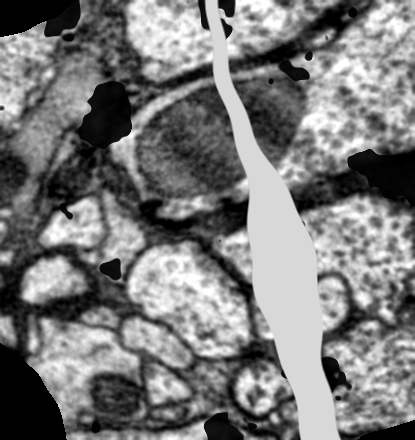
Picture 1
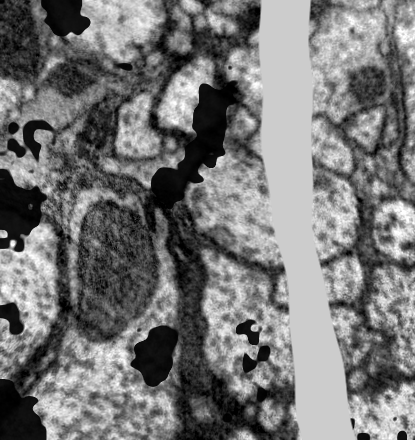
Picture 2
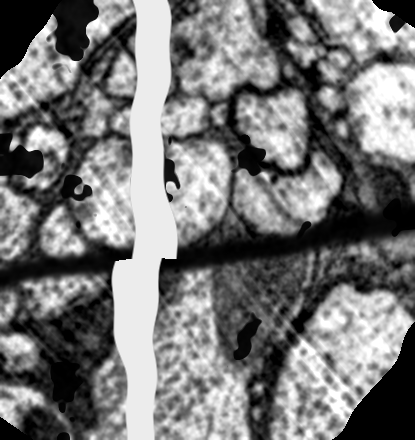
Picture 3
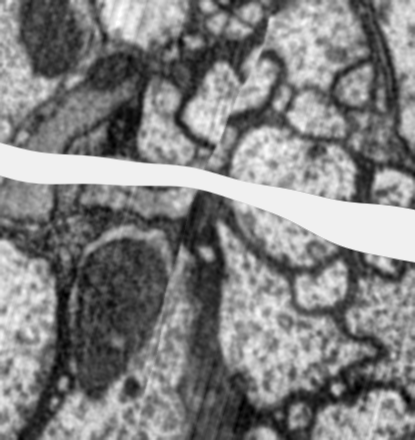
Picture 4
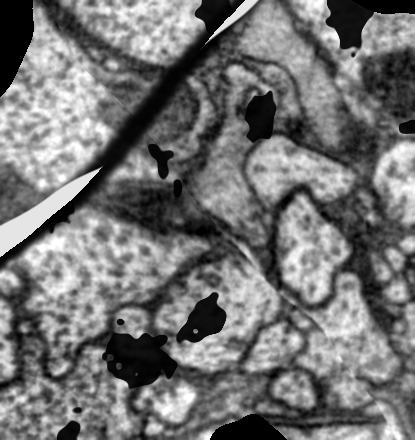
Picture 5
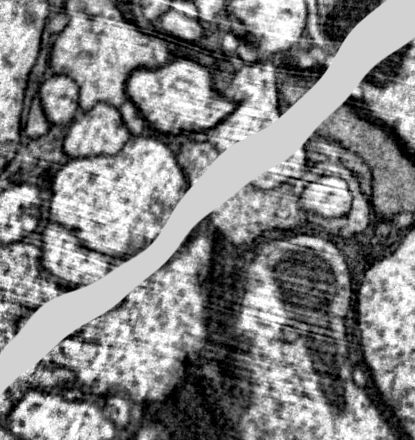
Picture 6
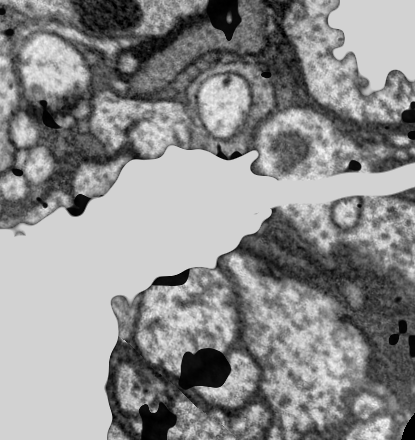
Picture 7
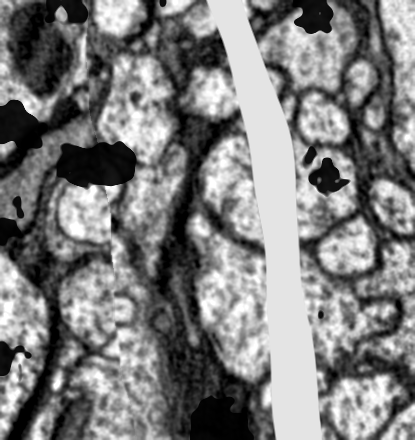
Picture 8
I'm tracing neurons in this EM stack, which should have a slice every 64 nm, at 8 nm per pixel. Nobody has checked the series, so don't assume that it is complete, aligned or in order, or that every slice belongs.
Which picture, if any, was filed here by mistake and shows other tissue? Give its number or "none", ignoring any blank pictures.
none

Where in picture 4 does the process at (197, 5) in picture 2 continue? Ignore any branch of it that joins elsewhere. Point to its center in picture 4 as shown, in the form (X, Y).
(206, 5)

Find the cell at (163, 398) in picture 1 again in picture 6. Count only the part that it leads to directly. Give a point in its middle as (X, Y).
(58, 95)

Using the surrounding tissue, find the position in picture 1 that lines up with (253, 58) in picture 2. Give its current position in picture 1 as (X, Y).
(50, 341)

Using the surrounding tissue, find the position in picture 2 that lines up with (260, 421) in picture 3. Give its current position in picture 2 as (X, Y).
(23, 382)

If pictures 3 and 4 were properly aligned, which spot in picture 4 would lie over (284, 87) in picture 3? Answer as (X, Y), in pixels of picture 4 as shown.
(236, 67)

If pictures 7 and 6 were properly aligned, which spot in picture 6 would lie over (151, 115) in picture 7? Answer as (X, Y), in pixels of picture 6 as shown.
(266, 114)

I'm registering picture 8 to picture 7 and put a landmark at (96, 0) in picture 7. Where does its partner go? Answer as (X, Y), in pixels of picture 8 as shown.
(43, 51)

